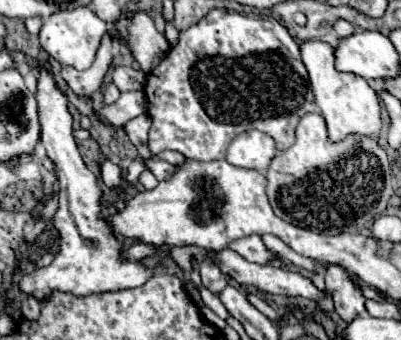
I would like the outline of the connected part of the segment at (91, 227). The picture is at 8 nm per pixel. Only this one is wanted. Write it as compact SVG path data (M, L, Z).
M42 64L38 66L36 100L40 118L40 144L46 148L50 162L56 166L60 182L60 206L52 218L52 224L60 234L60 250L50 266L24 274L20 280L20 290L28 296L34 296L38 302L46 302L54 290L70 292L74 296L88 296L142 286L154 274L154 270L146 268L140 262L120 260L122 244L116 240L114 232L102 218L104 206L100 204L100 188L96 184L96 176L84 166L76 140L72 136L68 96L58 88L52 72Z

